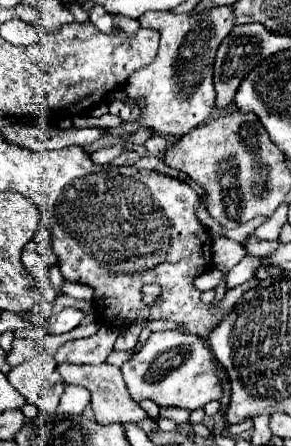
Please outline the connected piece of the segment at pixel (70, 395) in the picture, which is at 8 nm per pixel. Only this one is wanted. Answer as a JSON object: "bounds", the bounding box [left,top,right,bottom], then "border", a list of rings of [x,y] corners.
{"bounds":[58,385,90,415],"border":[[[68,385],[62,399],[60,399],[58,411],[60,413],[70,413],[70,415],[80,415],[88,403],[90,403],[90,391],[88,389]]]}

